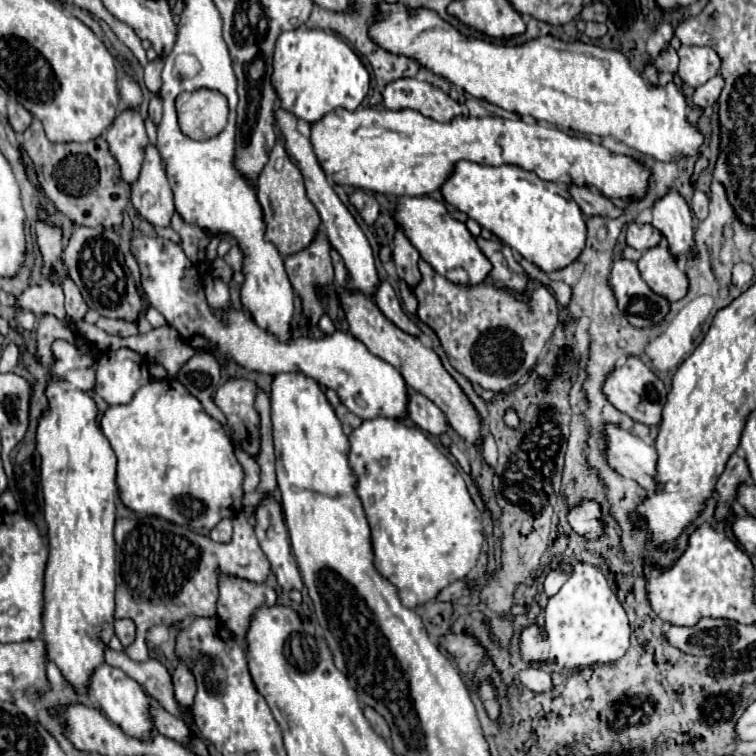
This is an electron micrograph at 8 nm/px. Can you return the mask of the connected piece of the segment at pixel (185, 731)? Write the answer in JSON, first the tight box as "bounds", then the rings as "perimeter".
{"bounds":[150,704,192,744],"perimeter":[[[152,704],[150,706],[150,716],[152,716],[152,722],[154,722],[154,728],[164,734],[166,738],[172,738],[176,742],[182,742],[182,744],[188,744],[190,740],[190,734],[192,734],[192,728],[182,720],[182,718],[176,718],[172,716],[170,712],[166,712],[162,706],[158,704]]]}

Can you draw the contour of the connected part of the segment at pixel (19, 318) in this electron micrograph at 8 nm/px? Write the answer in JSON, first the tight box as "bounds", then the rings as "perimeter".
{"bounds":[14,310,36,332],"perimeter":[[[18,310],[14,320],[16,320],[16,324],[18,324],[18,326],[22,326],[24,330],[30,330],[30,332],[34,330],[34,322],[36,322],[36,318],[34,318],[34,314],[32,314],[32,312],[24,312],[24,310]]]}

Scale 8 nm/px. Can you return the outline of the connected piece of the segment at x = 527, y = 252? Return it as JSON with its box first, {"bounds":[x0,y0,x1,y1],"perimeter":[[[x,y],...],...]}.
{"bounds":[442,160,586,272],"perimeter":[[[460,160],[454,174],[442,186],[442,194],[448,204],[466,212],[542,272],[556,272],[570,266],[584,250],[586,220],[564,184],[546,182],[512,164],[482,166]]]}

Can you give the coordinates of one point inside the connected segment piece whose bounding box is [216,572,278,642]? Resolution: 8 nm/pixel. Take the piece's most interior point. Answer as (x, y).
(238, 598)

